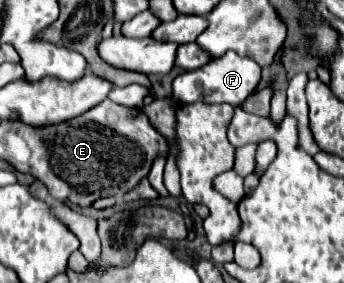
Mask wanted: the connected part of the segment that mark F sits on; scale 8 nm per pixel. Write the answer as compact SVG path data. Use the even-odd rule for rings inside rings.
M226 52L220 60L210 60L198 70L178 74L172 82L172 100L176 102L206 102L206 104L232 104L242 106L246 98L256 92L260 82L260 66L254 60L240 58L236 52Z

